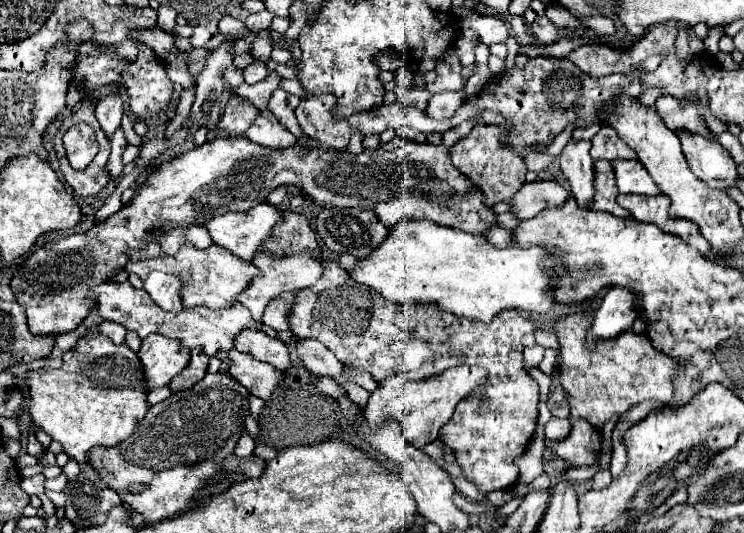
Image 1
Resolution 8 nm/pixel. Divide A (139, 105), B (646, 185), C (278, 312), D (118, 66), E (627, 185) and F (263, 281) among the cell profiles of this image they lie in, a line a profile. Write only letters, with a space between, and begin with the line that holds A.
A D
B E
C
F

